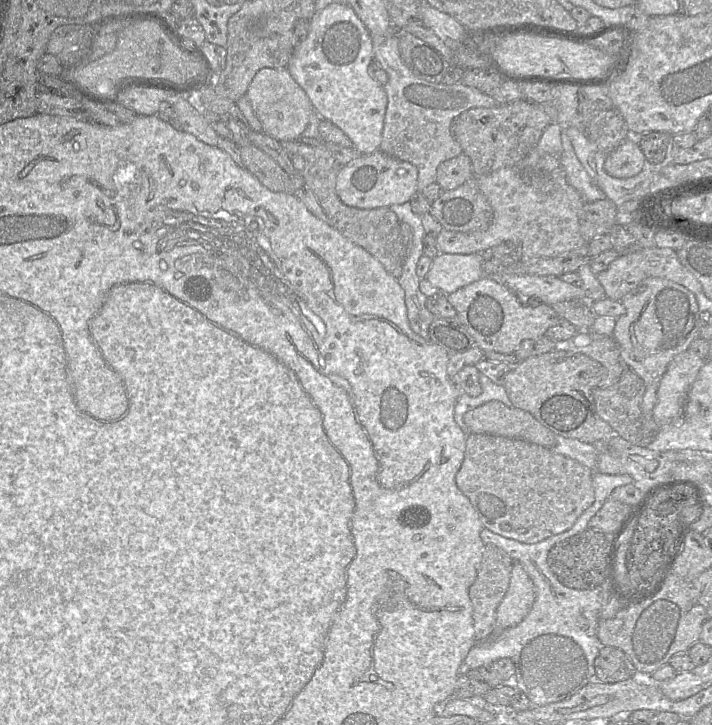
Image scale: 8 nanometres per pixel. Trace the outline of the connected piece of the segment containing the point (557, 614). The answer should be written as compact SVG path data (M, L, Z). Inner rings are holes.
M593 474L594 502L576 520L573 526L534 544L525 544L503 537L483 528L480 537L485 545L502 549L519 563L535 588L535 599L525 618L516 626L504 630L498 637L478 641L460 667L460 674L488 665L502 658L509 658L515 665L514 687L524 693L532 707L542 707L570 698L587 684L595 681L594 662L603 647L597 638L600 591L575 590L561 584L551 571L547 556L557 543L588 528L590 519L609 499L611 492L620 486L633 483L629 475Z

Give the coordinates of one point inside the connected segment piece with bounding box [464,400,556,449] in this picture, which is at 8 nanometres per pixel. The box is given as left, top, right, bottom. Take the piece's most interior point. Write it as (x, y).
(492, 418)

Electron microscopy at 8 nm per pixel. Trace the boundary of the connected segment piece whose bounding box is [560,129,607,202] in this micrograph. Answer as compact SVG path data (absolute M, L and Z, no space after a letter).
M565 129L561 133L561 142L560 160L567 183L580 193L585 202L606 199L606 194L590 177L577 158Z

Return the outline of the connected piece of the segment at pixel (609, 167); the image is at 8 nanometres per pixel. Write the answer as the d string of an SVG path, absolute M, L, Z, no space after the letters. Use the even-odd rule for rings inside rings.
M629 136L606 155L604 169L614 178L631 178L646 167L646 159L635 137Z

